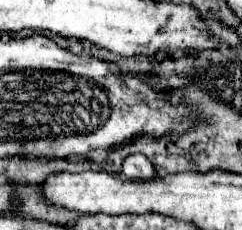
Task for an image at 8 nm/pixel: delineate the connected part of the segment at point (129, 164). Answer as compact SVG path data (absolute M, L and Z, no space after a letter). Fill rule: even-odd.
M130 154L122 162L122 174L126 178L150 178L156 172L154 172L152 162L146 156L142 156L142 154Z

